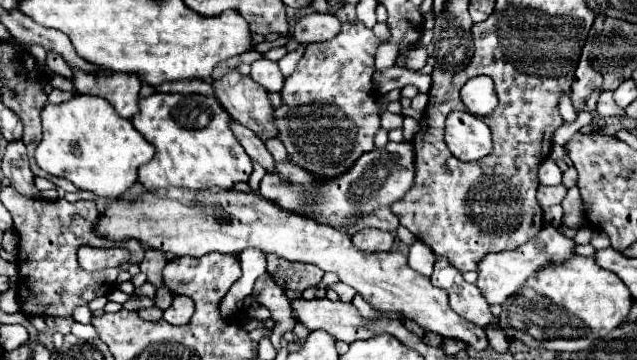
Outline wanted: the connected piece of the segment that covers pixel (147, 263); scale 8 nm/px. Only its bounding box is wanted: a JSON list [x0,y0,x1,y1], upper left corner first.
[139,248,167,288]

